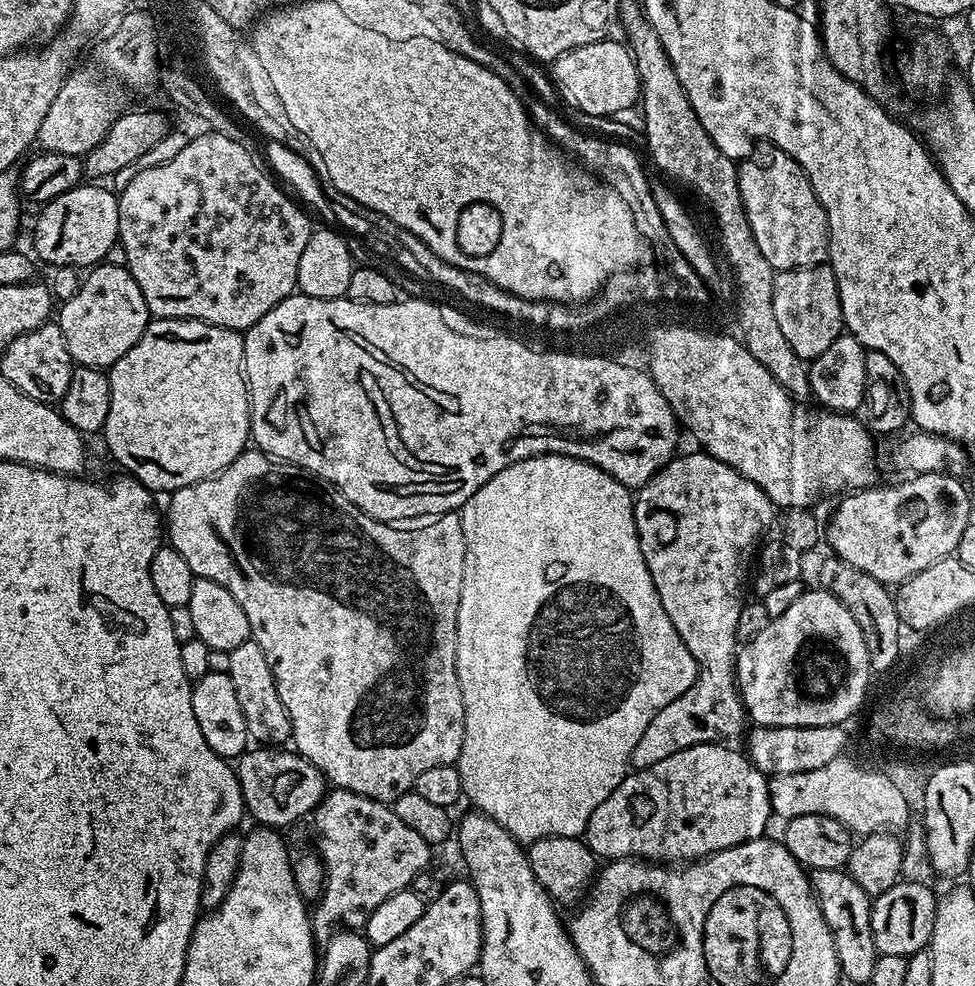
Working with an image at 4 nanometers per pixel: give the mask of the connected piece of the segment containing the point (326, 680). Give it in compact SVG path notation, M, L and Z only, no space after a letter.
M245 450L241 452L230 466L226 466L216 476L211 476L205 480L194 482L190 486L182 486L177 492L171 493L167 497L168 512L166 508L166 536L170 539L171 547L186 558L190 565L190 570L201 580L218 582L230 594L234 594L234 602L242 606L242 611L246 613L246 622L250 622L252 631L251 639L255 640L258 646L262 646L262 654L266 654L266 662L270 662L270 670L274 674L274 686L278 686L278 698L282 698L282 706L286 706L290 726L292 727L291 743L295 751L304 759L312 763L316 769L323 774L325 781L329 785L345 788L354 794L362 794L371 800L382 800L393 802L407 792L413 791L418 782L418 774L423 774L425 770L432 769L433 766L442 766L443 764L456 764L460 759L462 742L464 741L464 703L462 702L462 690L458 686L458 674L456 673L456 647L458 646L458 606L462 598L462 578L464 577L464 559L466 558L466 542L462 534L462 522L456 512L443 512L440 516L429 516L421 518L415 522L392 523L383 520L375 520L367 516L362 509L354 506L335 486L328 484L321 476L313 476L311 472L304 468L299 468L293 464L285 464L283 460L274 460L271 456L259 450Z

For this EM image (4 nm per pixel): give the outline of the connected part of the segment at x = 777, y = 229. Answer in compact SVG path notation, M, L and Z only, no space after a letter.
M760 142L751 154L739 161L736 173L740 197L754 230L754 242L766 257L766 262L777 272L788 272L791 268L812 268L823 264L828 258L828 219L822 202L810 186L810 178L778 146Z

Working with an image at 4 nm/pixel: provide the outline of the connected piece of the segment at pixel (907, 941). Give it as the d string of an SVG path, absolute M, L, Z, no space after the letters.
M903 881L886 890L886 894L873 899L870 926L877 953L910 957L931 945L938 896L930 889L928 884Z

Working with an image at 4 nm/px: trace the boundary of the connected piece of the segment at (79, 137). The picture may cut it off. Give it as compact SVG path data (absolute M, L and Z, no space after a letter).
M94 69L85 72L73 71L65 80L62 90L58 90L58 98L50 105L46 118L42 118L42 126L36 135L36 144L43 151L70 154L81 158L88 155L110 130L118 115L116 104L108 93L106 85Z

